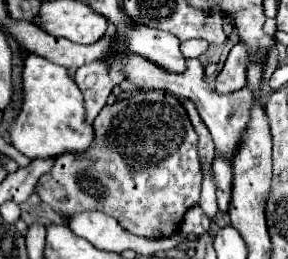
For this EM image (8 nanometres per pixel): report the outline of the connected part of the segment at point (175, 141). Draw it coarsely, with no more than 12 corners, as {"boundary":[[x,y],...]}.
{"boundary":[[177,96],[99,112],[85,154],[35,192],[167,238],[199,202],[199,138]]}

